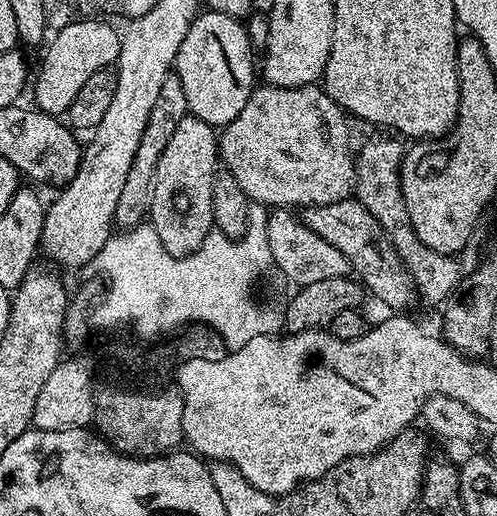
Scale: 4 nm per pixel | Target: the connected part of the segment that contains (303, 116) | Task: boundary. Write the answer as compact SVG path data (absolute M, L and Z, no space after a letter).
M254 86L243 113L223 128L219 135L219 159L224 170L239 181L239 189L254 204L269 209L304 209L331 205L350 198L355 191L357 169L355 147L349 144L346 112L320 86Z

